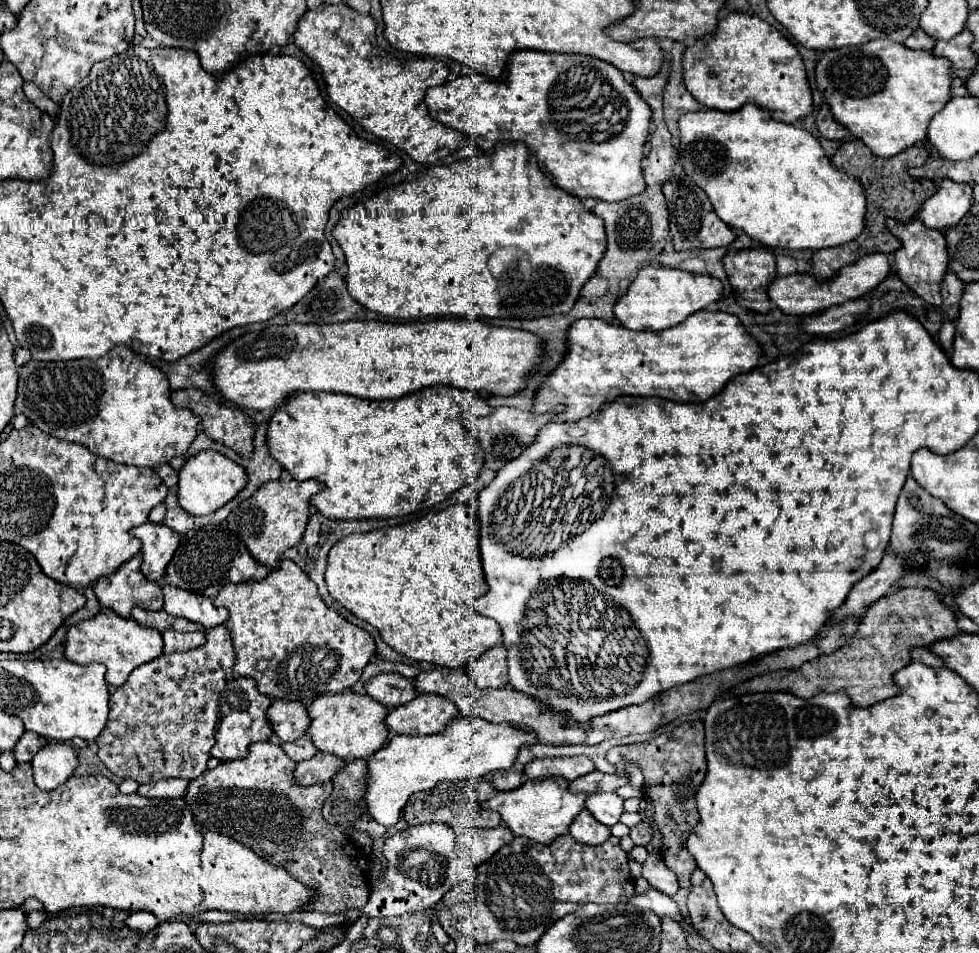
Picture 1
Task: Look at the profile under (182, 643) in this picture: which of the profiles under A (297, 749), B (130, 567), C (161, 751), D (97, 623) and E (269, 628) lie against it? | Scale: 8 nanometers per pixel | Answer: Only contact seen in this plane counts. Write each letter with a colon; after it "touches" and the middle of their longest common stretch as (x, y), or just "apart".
A: apart
B: apart
C: touches (188, 649)
D: touches (163, 642)
E: apart

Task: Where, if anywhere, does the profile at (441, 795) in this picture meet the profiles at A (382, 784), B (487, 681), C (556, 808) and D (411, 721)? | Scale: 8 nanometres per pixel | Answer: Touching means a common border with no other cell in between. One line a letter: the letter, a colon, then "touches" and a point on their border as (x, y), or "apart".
A: touches (440, 782)
B: apart
C: touches (493, 809)
D: apart

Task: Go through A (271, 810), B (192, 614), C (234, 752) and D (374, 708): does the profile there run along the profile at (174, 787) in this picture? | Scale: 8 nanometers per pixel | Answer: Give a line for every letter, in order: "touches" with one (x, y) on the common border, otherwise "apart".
A: touches (186, 788)
B: apart
C: apart
D: apart

